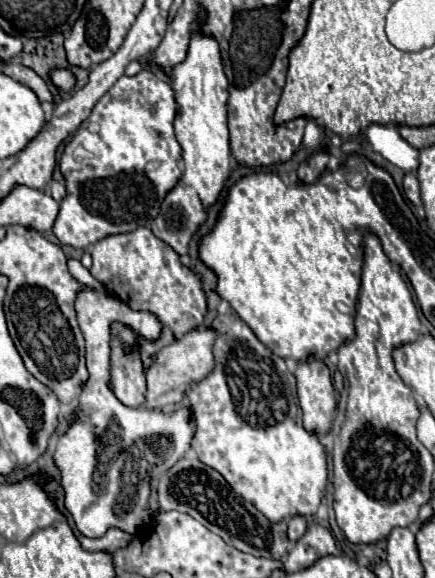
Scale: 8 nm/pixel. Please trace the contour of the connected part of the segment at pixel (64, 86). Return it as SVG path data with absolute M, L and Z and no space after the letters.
M52 68L50 70L50 80L58 88L60 94L68 94L76 86L76 76L72 74L70 68Z

